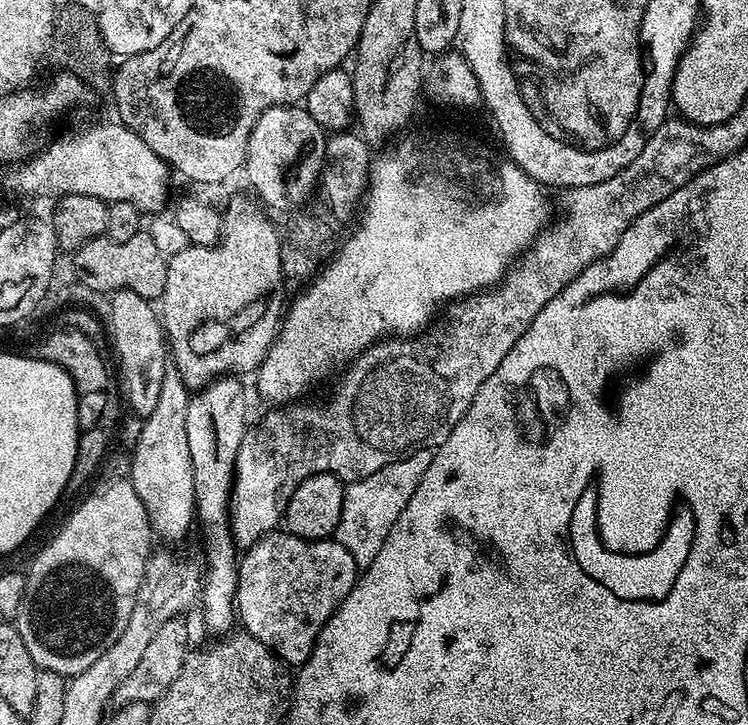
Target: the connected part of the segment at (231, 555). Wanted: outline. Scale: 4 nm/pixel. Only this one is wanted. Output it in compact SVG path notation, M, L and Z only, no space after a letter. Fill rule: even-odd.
M236 378L213 380L207 387L195 391L188 400L186 414L186 436L189 439L191 466L194 470L194 488L197 521L203 525L201 532L204 572L212 572L212 536L224 532L228 540L228 560L238 560L238 546L231 531L230 503L238 448L241 446L246 422L243 420L244 390ZM216 416L231 416L224 434L218 430ZM224 436L224 442L220 442Z

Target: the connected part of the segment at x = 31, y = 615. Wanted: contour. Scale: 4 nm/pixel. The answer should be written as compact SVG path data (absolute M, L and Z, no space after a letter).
M127 479L98 489L93 496L86 497L69 514L68 521L57 530L56 537L33 558L32 569L27 569L24 603L20 605L20 610L14 617L16 629L20 632L22 642L26 642L26 646L30 650L30 658L35 662L37 669L53 669L69 677L77 676L82 674L82 670L94 666L94 662L98 662L98 658L102 658L102 654L106 649L114 646L114 642L118 642L118 638L126 630L126 626L130 622L130 614L135 606L135 596L138 594L139 584L143 580L150 553L154 548L152 547L152 540L154 541L154 533L148 521L146 506L142 506L142 498L138 498L138 494L133 490L131 483Z

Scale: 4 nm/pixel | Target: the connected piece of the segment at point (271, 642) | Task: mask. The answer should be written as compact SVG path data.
M273 530L261 535L239 557L234 597L239 623L243 631L258 638L258 642L262 642L271 652L276 653L285 665L302 665L312 653L324 624L332 617L334 609L340 605L340 601L356 584L357 579L357 562L350 550L346 550L346 546L342 546L339 540L307 540L305 536L296 536L287 530Z

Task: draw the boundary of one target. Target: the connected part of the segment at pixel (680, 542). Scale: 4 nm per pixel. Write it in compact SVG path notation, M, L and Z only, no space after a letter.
M586 496L574 516L576 528L574 528L574 540L576 540L576 552L580 562L584 564L586 570L590 570L592 574L596 574L598 578L602 578L608 586L612 586L618 594L626 594L626 596L644 596L644 594L660 594L668 588L678 564L682 562L684 554L686 554L686 546L688 546L688 536L690 536L690 522L688 518L680 518L668 538L664 540L664 544L660 546L660 550L656 554L650 554L648 560L624 560L622 556L614 556L608 554L600 544L598 538L594 534L594 510L592 510L592 498Z

